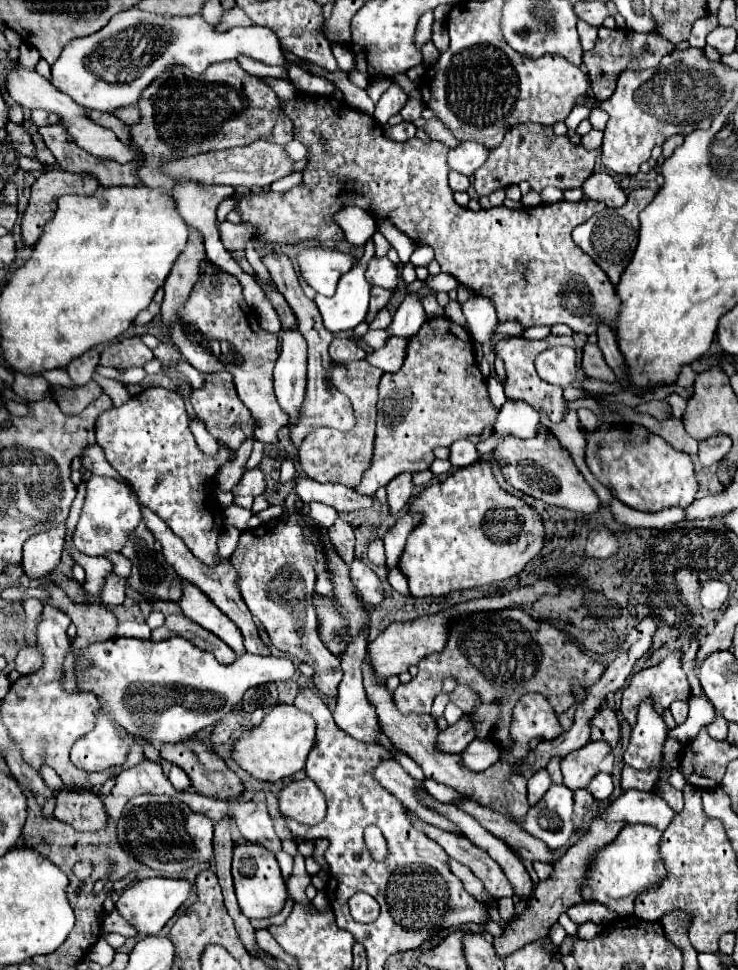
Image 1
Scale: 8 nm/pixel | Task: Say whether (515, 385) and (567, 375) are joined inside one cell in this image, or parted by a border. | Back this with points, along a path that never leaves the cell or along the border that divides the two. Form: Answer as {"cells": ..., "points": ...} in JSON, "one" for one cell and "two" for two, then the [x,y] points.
{"cells":"two","points":[[563,388],[548,384],[545,380],[542,380],[535,369],[534,362],[537,355],[541,354],[541,351],[546,351],[551,347],[575,347]]}

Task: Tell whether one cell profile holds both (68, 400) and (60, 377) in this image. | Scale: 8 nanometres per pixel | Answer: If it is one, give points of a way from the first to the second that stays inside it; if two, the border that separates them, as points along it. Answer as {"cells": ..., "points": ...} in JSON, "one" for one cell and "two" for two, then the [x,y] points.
{"cells":"two","points":[[52,386],[69,388],[72,390],[76,389],[78,386]]}

